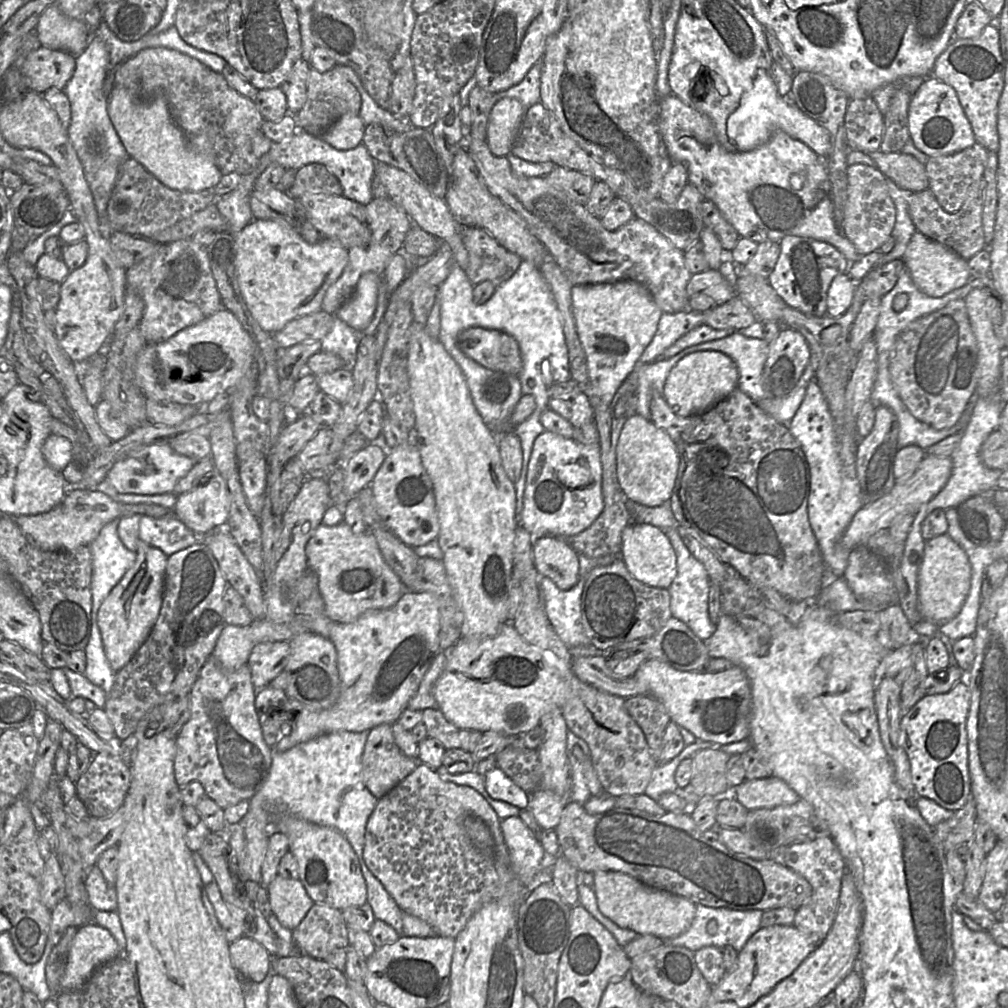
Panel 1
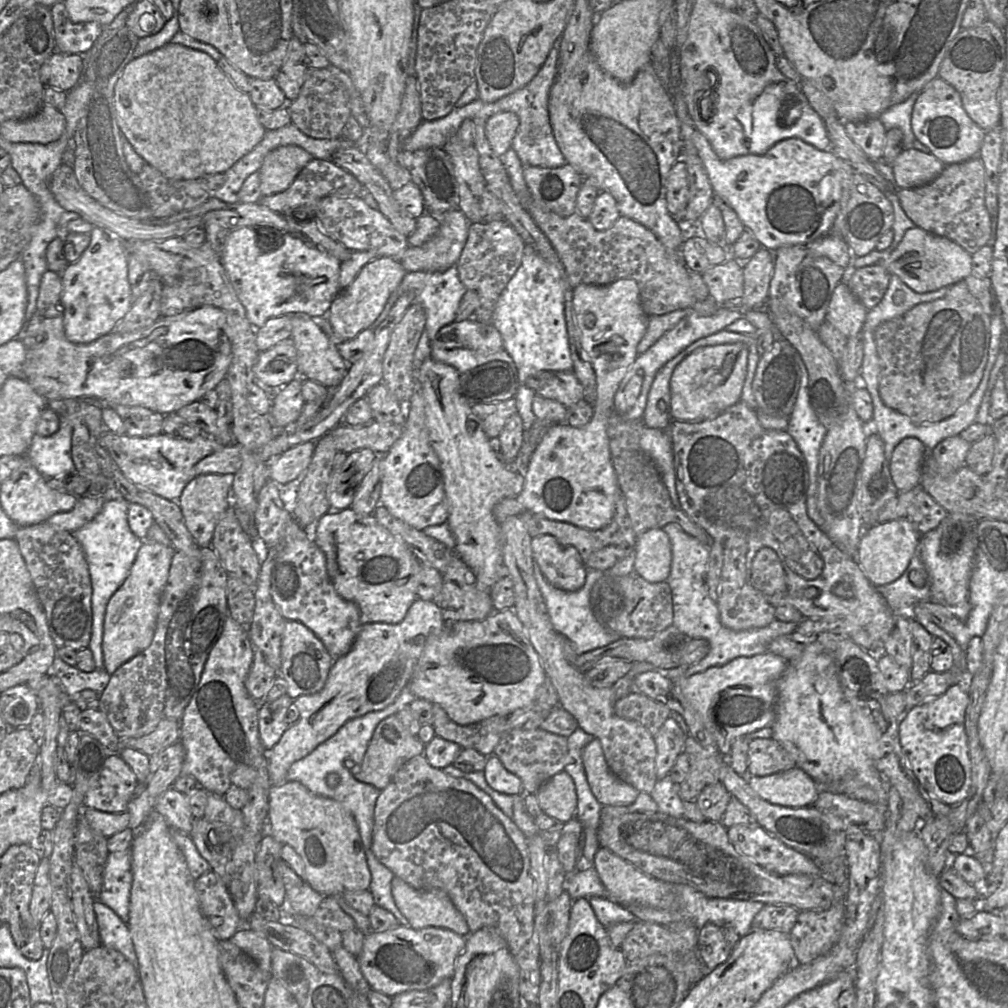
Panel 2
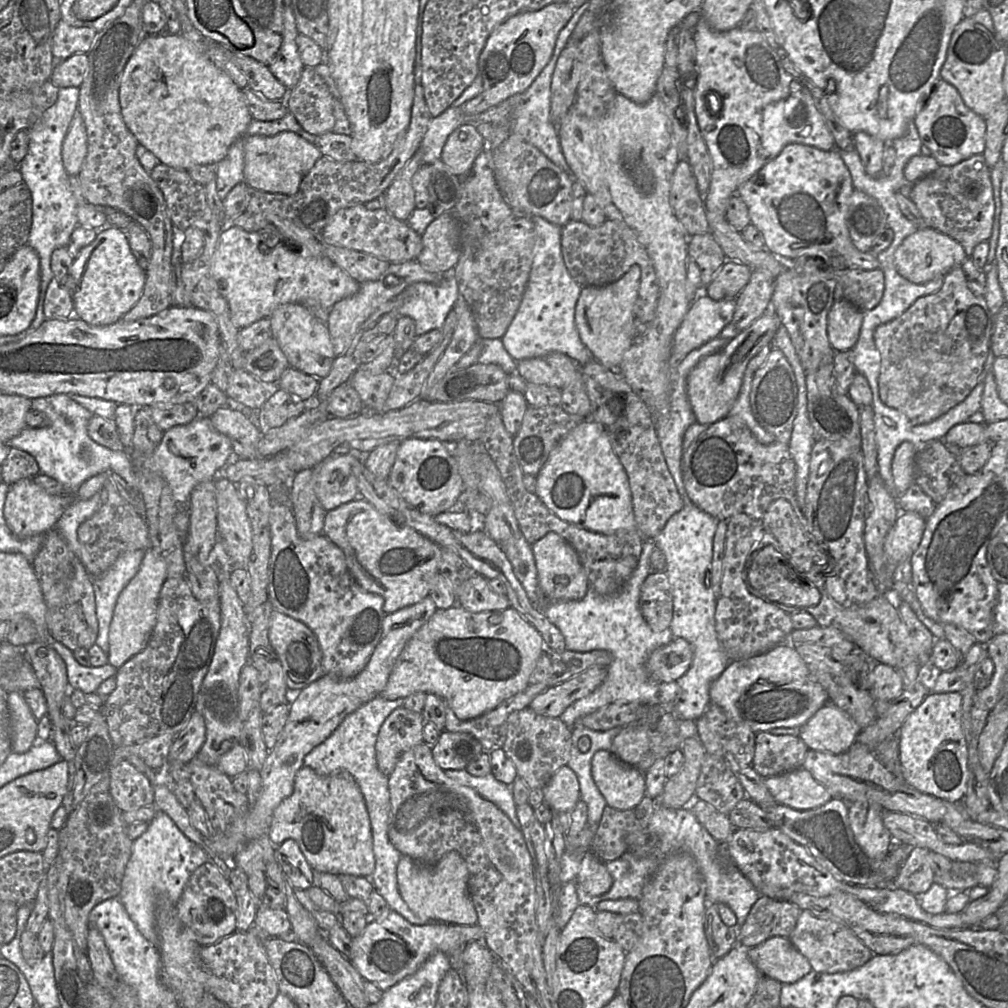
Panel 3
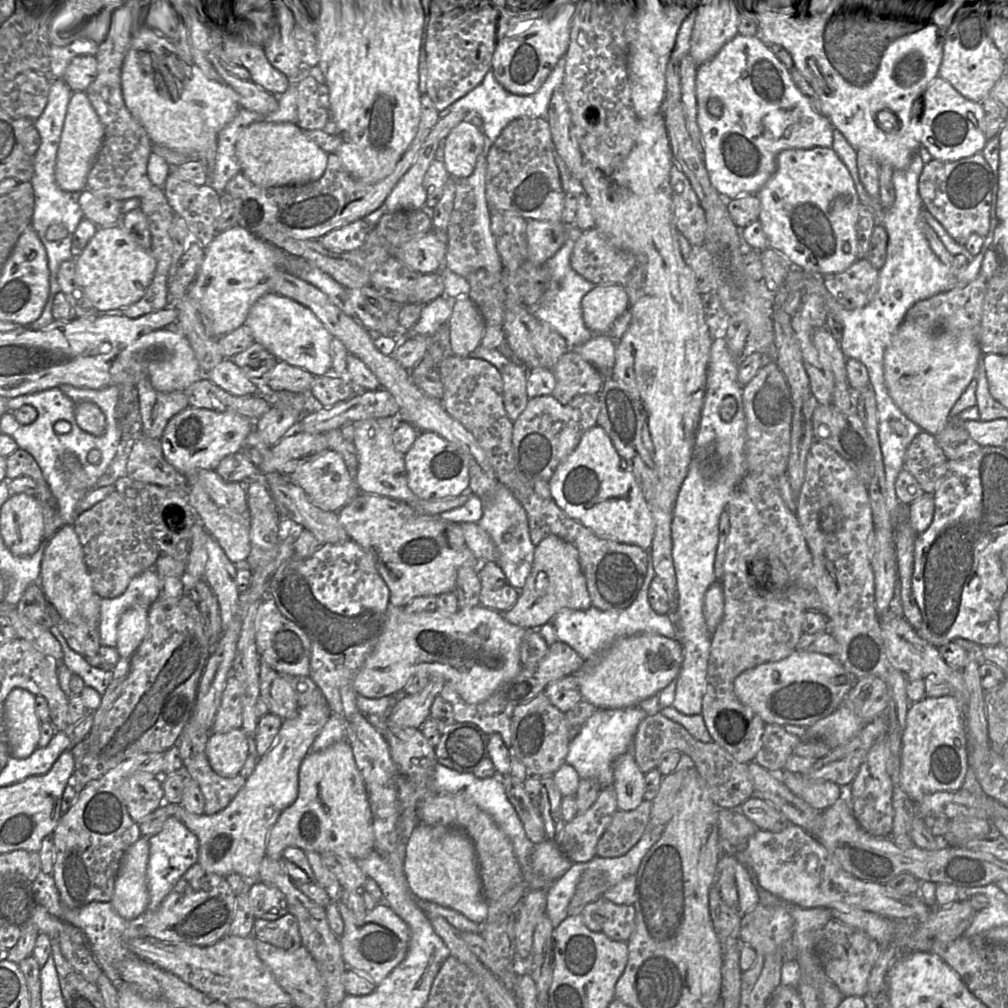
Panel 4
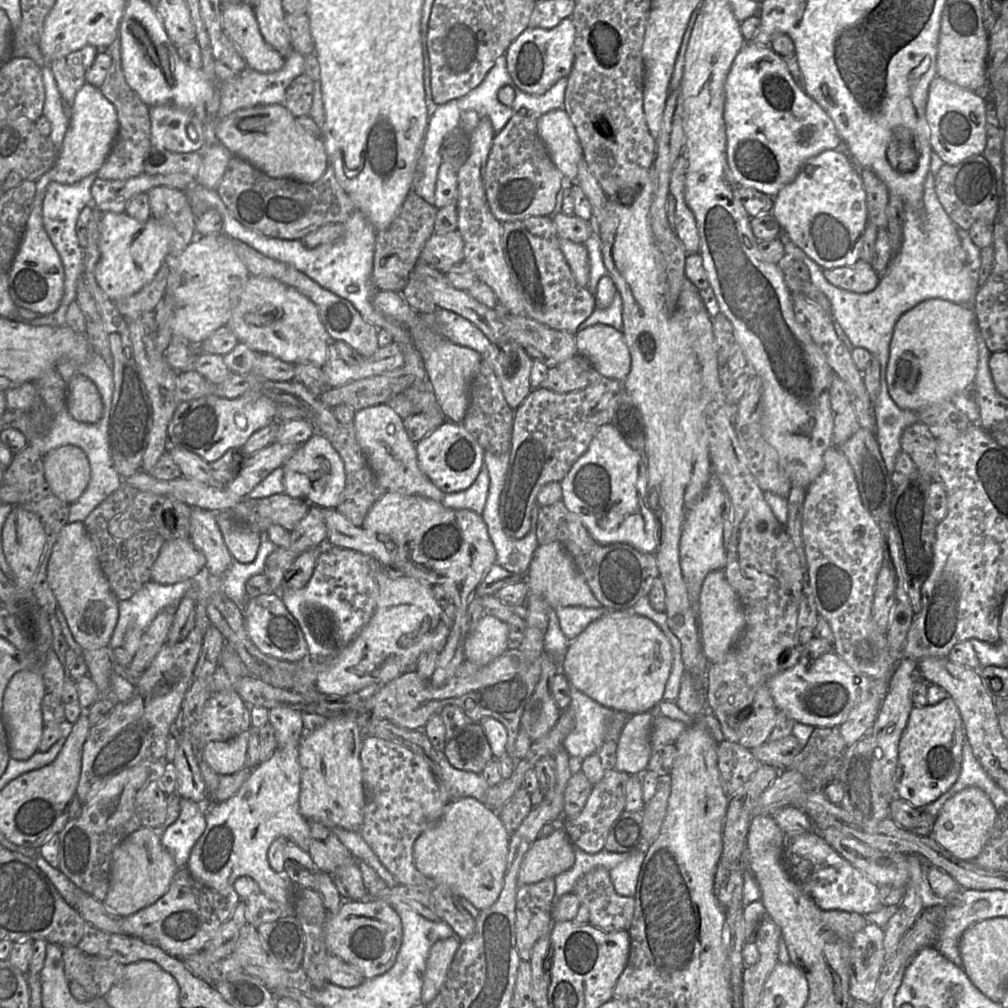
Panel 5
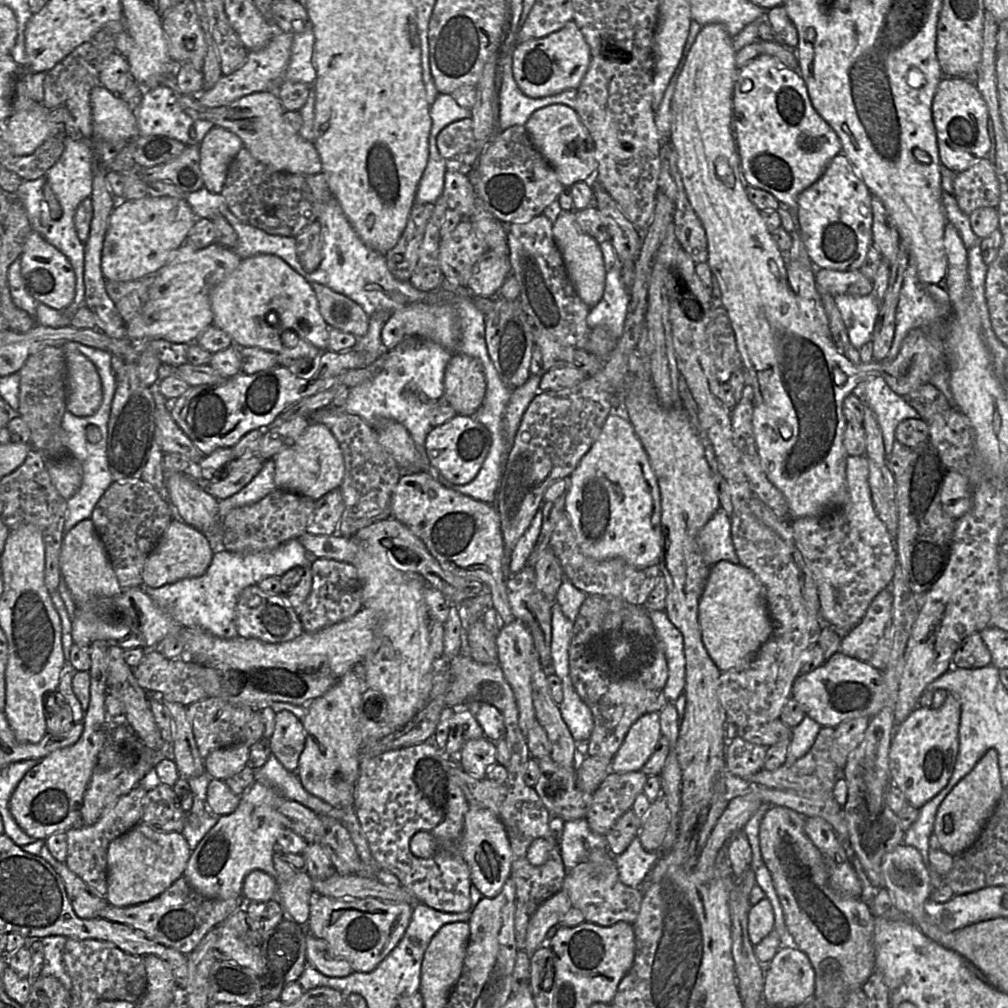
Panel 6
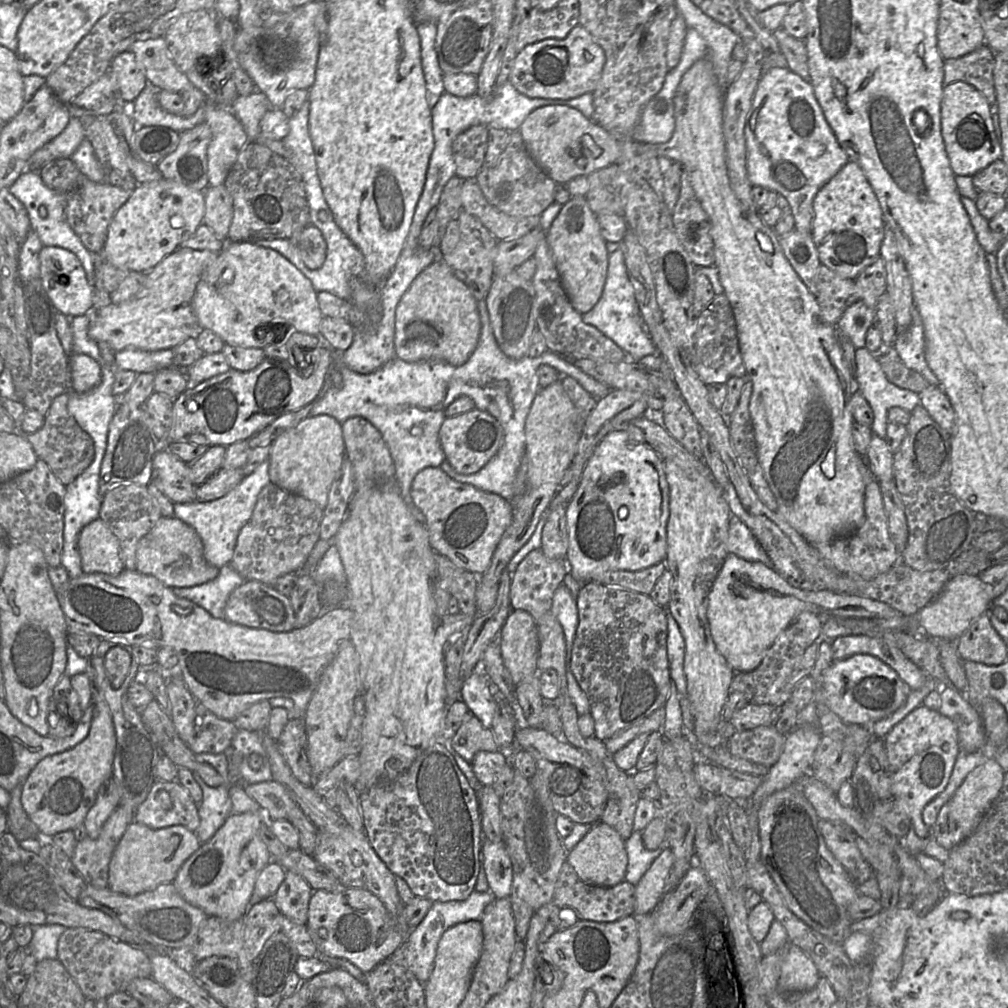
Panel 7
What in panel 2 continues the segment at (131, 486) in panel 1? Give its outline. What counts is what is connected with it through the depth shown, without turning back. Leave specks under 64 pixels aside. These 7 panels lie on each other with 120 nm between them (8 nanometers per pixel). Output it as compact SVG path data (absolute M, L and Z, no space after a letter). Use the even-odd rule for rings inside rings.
M104 428L100 443L111 455L118 470L131 482L165 499L177 501L184 487L195 478L193 467L223 445L202 433L192 440L177 439L162 432L148 437L117 435Z

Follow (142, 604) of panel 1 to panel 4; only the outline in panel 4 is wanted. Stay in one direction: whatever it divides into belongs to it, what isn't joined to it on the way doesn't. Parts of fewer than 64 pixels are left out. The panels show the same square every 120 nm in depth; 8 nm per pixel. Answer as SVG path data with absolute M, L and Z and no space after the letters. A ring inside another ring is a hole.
M134 605L121 615L115 646L120 658L130 658L144 640L148 631L148 610L148 607Z

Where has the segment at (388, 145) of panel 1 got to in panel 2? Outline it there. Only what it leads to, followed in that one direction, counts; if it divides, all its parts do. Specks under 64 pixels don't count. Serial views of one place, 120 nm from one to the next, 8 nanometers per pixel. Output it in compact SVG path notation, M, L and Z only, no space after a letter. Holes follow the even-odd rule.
M428 147L415 151L403 149L397 154L396 162L409 171L411 180L420 188L426 210L444 214L449 209L458 206L459 190L454 168L443 148Z

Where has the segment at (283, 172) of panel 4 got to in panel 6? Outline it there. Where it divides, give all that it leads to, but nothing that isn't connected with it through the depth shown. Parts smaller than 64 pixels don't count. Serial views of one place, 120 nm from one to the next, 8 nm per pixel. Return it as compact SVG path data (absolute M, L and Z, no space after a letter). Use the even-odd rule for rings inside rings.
M254 92L216 108L203 106L197 95L181 95L177 102L181 110L193 119L206 120L235 133L254 158L274 170L308 175L322 170L320 156L313 142L304 139L285 123L285 109L279 97L270 92Z

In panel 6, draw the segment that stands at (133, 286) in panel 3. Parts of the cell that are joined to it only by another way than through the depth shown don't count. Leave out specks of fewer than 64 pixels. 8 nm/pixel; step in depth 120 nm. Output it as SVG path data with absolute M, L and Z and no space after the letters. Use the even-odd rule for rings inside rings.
M147 195L138 200L121 199L117 201L110 215L104 239L101 260L103 276L106 280L111 281L134 281L157 273L167 264L171 254L186 241L197 219L198 217L185 198Z

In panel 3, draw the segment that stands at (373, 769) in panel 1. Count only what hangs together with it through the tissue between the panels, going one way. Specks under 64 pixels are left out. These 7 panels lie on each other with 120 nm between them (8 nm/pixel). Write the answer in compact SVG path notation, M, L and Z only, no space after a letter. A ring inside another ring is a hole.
M403 706L393 710L383 722L376 741L378 769L389 776L400 756L423 742L425 720L422 713Z

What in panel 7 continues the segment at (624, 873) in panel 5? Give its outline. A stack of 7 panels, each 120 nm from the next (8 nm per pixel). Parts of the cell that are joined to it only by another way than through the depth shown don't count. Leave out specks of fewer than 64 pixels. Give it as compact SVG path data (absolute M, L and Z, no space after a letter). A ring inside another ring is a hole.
M633 832L625 841L628 864L624 880L636 886L653 861L661 854L667 844L664 842L655 850L645 848L641 832Z

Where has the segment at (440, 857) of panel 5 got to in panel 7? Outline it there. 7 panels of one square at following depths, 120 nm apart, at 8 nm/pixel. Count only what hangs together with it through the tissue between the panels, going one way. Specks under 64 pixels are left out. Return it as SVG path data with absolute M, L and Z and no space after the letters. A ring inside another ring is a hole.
M484 839L481 846L481 863L485 870L489 889L496 899L509 897L513 868L505 843Z

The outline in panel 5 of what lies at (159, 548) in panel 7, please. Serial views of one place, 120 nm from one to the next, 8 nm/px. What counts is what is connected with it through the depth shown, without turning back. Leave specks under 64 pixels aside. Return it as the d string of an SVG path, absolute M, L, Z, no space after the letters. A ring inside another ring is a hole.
M190 538L165 541L151 568L151 581L172 584L195 576L205 566L205 556Z

